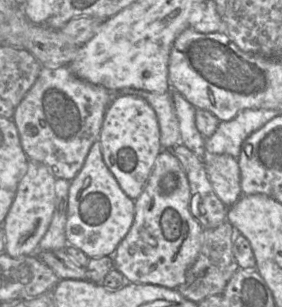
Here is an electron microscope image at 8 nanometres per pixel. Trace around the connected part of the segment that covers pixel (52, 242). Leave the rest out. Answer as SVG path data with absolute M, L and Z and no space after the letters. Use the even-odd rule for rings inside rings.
M56 178L55 210L48 230L39 243L38 251L65 249L68 245L65 226L70 182L66 179Z

